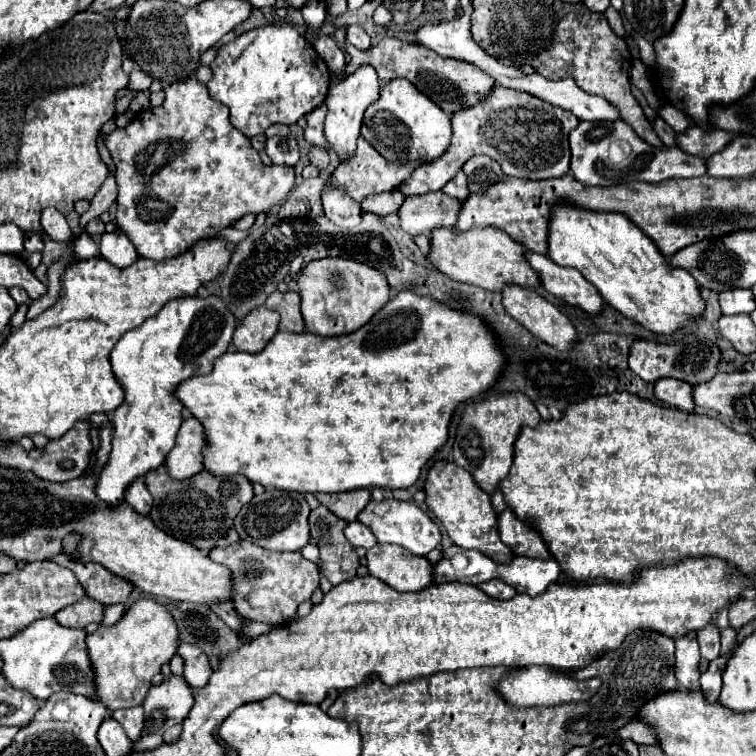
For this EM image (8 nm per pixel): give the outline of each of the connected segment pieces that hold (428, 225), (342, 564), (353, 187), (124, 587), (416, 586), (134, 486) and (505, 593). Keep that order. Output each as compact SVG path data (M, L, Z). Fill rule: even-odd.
M429 191L423 195L405 197L399 207L401 229L409 235L431 233L435 227L453 227L461 211L461 201L443 191Z
M317 507L309 515L309 529L311 529L311 541L319 547L319 559L321 569L333 569L333 575L325 575L333 585L339 585L343 581L353 579L355 573L349 569L349 557L353 555L353 547L347 543L343 529L345 521L335 517L327 507Z
M363 137L357 141L357 151L351 157L349 163L339 165L335 169L335 183L343 185L347 189L347 193L355 199L355 201L363 201L369 195L375 193L383 193L383 191L393 191L397 189L407 177L411 177L411 173L419 167L419 163L387 163L387 159L383 159L383 155L379 155L379 151L375 151L375 147L371 147Z
M58 554L50 559L61 566L66 564L77 575L79 583L83 585L85 593L103 605L115 605L125 603L129 593L133 591L133 585L127 583L127 579L117 579L117 575L111 575L103 565L97 563L77 563L70 560L65 554Z
M375 545L367 551L369 573L397 591L421 591L435 581L431 579L433 563L425 557L411 555L399 545Z
M137 479L135 483L131 483L131 487L127 489L127 499L125 499L139 515L149 515L151 511L151 495L143 483L143 479Z
M491 579L487 583L479 583L479 589L495 599L511 599L517 593L515 589L511 589L511 585L503 583L501 579Z

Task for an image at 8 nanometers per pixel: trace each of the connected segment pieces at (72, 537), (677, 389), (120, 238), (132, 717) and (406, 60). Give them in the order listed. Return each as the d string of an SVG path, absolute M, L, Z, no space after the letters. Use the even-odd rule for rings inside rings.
M71 531L69 535L63 537L63 551L67 551L75 561L79 559L79 553L77 553L77 541L81 539L81 535L77 531Z
M659 379L655 381L655 397L661 403L667 403L671 407L683 409L683 411L695 411L691 385L683 383L679 379Z
M119 229L103 233L99 247L101 247L101 257L113 263L115 267L127 267L139 257L131 239L127 239L127 235L123 235L123 231Z
M141 705L125 709L125 711L115 711L113 717L121 723L121 727L125 729L131 741L139 741L141 729L143 729L143 707Z
M339 25L334 34L335 39L342 43L346 52L351 55L344 77L353 74L363 63L369 63L375 67L381 83L387 83L389 79L395 79L395 77L405 77L411 83L415 83L421 89L421 93L425 93L433 103L437 103L447 115L453 115L455 111L461 111L467 107L475 107L495 87L495 79L491 79L485 71L479 71L479 67L475 67L473 63L463 63L461 59L443 59L441 55L435 55L435 51L417 43L405 43L399 39L383 39L379 45L367 51L359 51L347 43L345 28L345 25Z

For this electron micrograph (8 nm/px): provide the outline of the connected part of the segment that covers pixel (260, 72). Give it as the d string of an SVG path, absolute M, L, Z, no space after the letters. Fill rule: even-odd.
M265 25L251 29L239 35L235 41L223 45L219 49L217 59L211 63L213 79L207 83L209 95L229 107L229 119L235 129L243 135L253 137L263 133L271 123L293 125L299 117L311 113L325 101L331 73L325 61L317 55L317 51L307 43L307 39L293 25Z

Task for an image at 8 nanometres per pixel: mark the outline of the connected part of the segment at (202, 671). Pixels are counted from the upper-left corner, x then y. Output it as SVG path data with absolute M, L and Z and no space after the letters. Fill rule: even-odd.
M181 643L177 653L185 659L185 673L183 673L183 677L187 679L187 683L191 687L205 687L207 679L211 677L211 671L213 671L211 665L209 665L207 655L199 647L189 645L189 643Z

